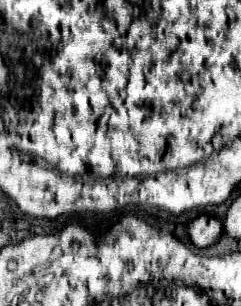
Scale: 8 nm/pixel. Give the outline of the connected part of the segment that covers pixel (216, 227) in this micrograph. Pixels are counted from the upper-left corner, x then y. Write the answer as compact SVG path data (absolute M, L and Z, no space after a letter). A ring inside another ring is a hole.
M198 216L188 224L188 236L194 246L206 248L222 238L222 220L216 216Z

